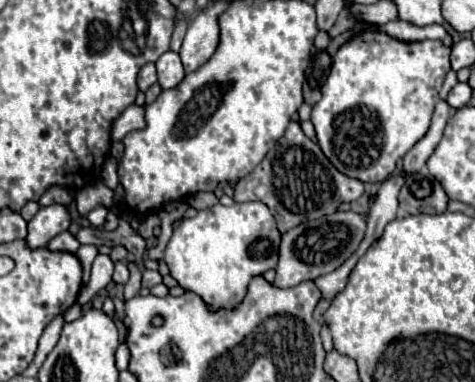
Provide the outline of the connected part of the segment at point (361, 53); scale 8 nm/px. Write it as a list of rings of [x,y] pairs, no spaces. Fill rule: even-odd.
[[[363,30],[359,34],[355,34],[349,42],[345,42],[337,54],[333,56],[333,66],[331,66],[331,72],[321,88],[321,100],[313,106],[313,114],[311,114],[311,122],[315,124],[315,132],[317,132],[317,140],[319,140],[319,146],[323,150],[323,154],[331,160],[331,164],[351,176],[351,178],[357,178],[361,182],[383,182],[387,180],[393,172],[395,172],[395,162],[407,154],[429,130],[429,124],[431,124],[431,114],[433,114],[433,108],[435,108],[435,102],[439,100],[439,90],[443,86],[443,80],[445,80],[445,74],[451,70],[451,64],[449,64],[449,54],[451,54],[451,48],[447,48],[441,40],[419,40],[419,42],[401,42],[397,38],[391,38],[389,34],[385,32],[379,32],[379,30]]]

